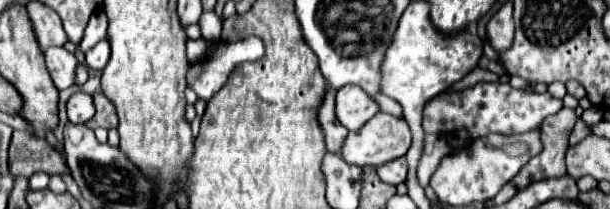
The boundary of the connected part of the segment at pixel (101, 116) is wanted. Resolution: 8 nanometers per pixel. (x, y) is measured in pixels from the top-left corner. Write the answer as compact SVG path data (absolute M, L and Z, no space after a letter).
M98 94L98 96L94 96L94 105L96 113L92 119L86 122L88 128L92 128L92 130L96 130L97 128L110 130L110 128L118 126L118 116L114 112L112 102L108 102L102 94Z

